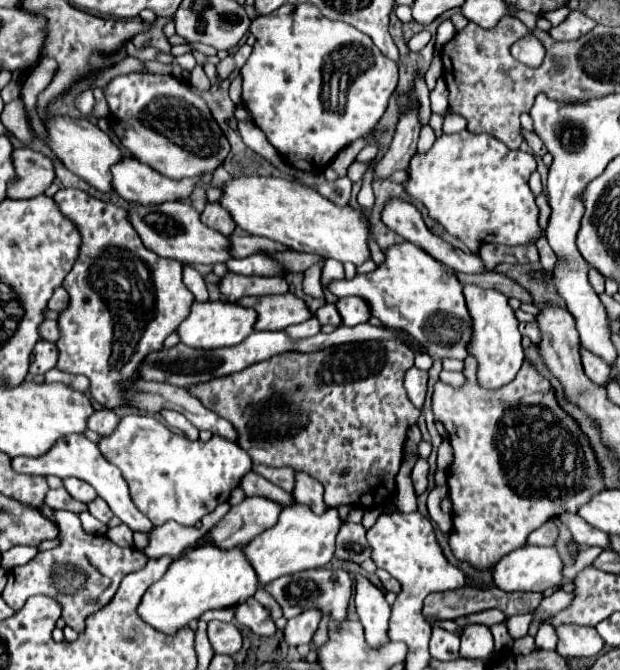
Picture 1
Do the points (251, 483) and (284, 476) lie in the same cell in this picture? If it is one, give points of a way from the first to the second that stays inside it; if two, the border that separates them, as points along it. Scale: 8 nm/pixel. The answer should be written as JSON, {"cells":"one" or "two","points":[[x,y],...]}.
{"cells":"two","points":[[252,470],[255,473],[258,473],[259,475],[265,477],[265,479],[271,481],[271,483],[278,485],[287,493],[292,494]]}

